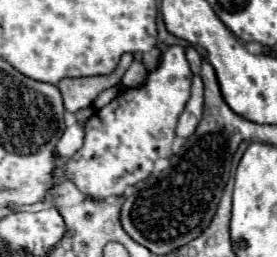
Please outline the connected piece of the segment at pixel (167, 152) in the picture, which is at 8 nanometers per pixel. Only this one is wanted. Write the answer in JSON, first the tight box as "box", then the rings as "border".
{"box":[54,45,192,201],"border":[[[172,45],[162,53],[162,63],[148,73],[148,79],[142,87],[138,89],[126,89],[122,91],[112,103],[96,111],[88,123],[86,123],[86,135],[84,135],[84,145],[78,153],[74,153],[64,165],[58,165],[54,169],[54,179],[66,179],[74,183],[88,199],[94,201],[104,201],[110,195],[124,195],[124,189],[130,185],[136,185],[138,181],[146,179],[152,169],[156,159],[160,157],[170,157],[172,155],[172,143],[176,137],[176,123],[178,117],[190,97],[190,83],[192,83],[192,71],[190,63],[186,59],[184,47]]]}

